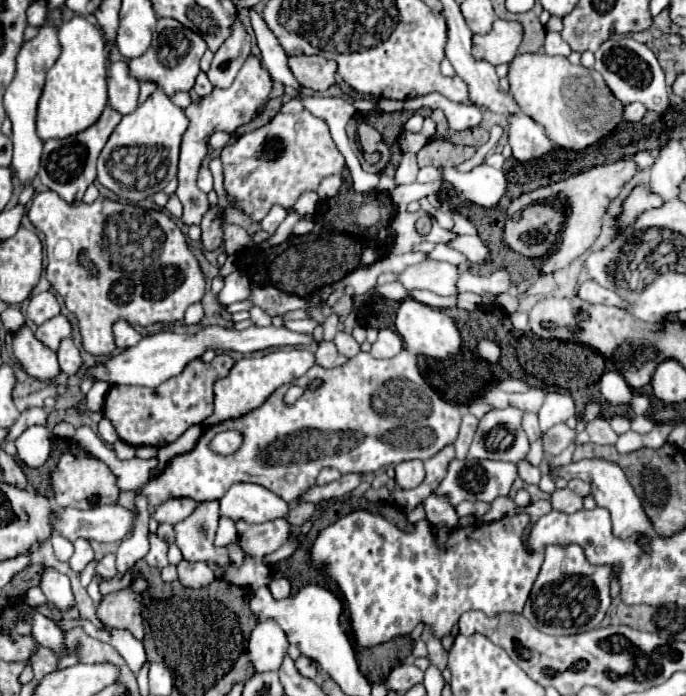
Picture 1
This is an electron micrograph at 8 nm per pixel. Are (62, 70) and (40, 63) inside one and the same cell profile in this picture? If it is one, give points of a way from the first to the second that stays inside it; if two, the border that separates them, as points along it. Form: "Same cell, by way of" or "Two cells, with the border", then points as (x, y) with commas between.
Two cells, with the border (44, 141), (39, 138), (36, 131), (38, 105), (45, 87), (47, 72), (53, 67), (53, 64), (55, 64), (60, 56), (58, 31), (66, 19)

